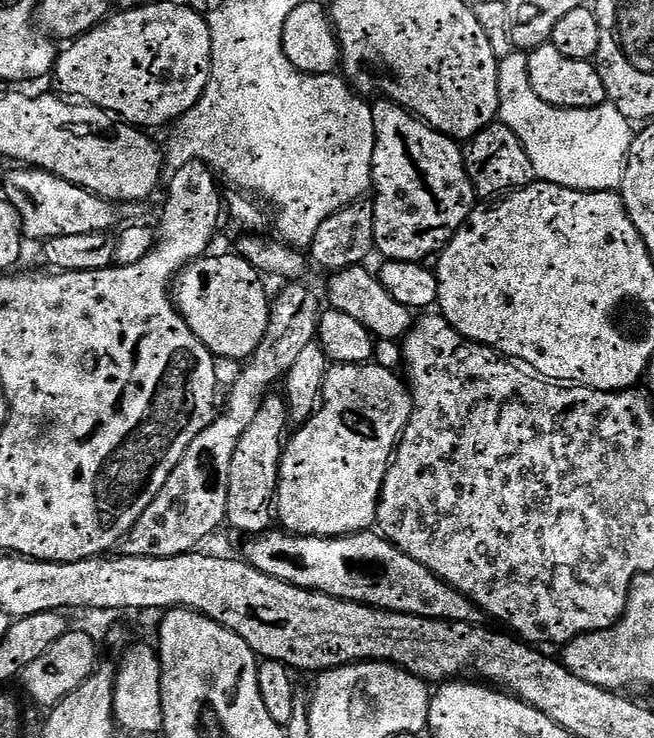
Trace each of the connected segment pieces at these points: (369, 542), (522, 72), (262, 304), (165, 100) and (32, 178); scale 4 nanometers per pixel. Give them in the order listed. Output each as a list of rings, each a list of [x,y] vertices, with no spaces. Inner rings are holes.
[[[269,530],[253,535],[242,552],[243,559],[254,565],[262,574],[278,578],[287,584],[305,588],[308,592],[321,592],[339,600],[353,600],[355,604],[368,604],[383,608],[385,612],[401,612],[431,620],[466,622],[476,626],[485,619],[486,613],[466,594],[438,578],[422,562],[410,558],[401,548],[385,540],[375,531],[355,532],[349,536],[293,536],[283,530]]]
[[[512,50],[508,57],[500,60],[500,73],[498,74],[498,102],[500,103],[499,123],[504,124],[515,134],[522,142],[522,146],[526,150],[526,154],[530,158],[530,166],[534,166],[536,171],[536,180],[545,184],[557,184],[563,188],[570,190],[578,190],[579,192],[616,192],[620,185],[624,182],[624,171],[628,165],[628,151],[634,139],[633,125],[621,114],[616,107],[610,102],[605,102],[597,108],[587,108],[586,110],[574,110],[573,108],[555,108],[546,102],[542,102],[542,98],[538,98],[538,94],[534,94],[534,90],[530,86],[530,78],[528,77],[528,58],[523,51]]]
[[[205,254],[198,260],[191,260],[189,264],[176,273],[174,281],[174,303],[176,309],[182,314],[186,326],[194,330],[199,340],[212,351],[213,356],[224,360],[247,361],[254,354],[254,350],[262,342],[268,325],[270,311],[270,292],[264,289],[265,281],[256,267],[243,256],[212,256]]]
[[[141,3],[139,8],[130,8],[127,10],[117,11],[115,14],[109,15],[107,19],[96,25],[82,36],[76,37],[67,45],[68,48],[59,53],[56,58],[56,66],[54,69],[54,81],[61,88],[59,91],[65,97],[75,98],[77,101],[85,104],[93,104],[99,108],[104,108],[107,112],[113,112],[120,119],[135,124],[145,130],[153,130],[152,128],[160,128],[163,124],[171,125],[173,122],[185,116],[187,112],[198,103],[202,98],[202,94],[206,90],[206,82],[212,76],[212,43],[210,42],[210,26],[207,19],[201,13],[189,8],[187,3],[180,4],[148,4]]]
[[[16,166],[13,169],[13,172],[4,176],[2,196],[12,203],[14,210],[18,210],[22,218],[22,230],[29,241],[43,242],[62,234],[111,233],[117,227],[117,205],[113,201],[103,200],[90,190],[66,182],[52,172],[42,172],[31,166]]]

